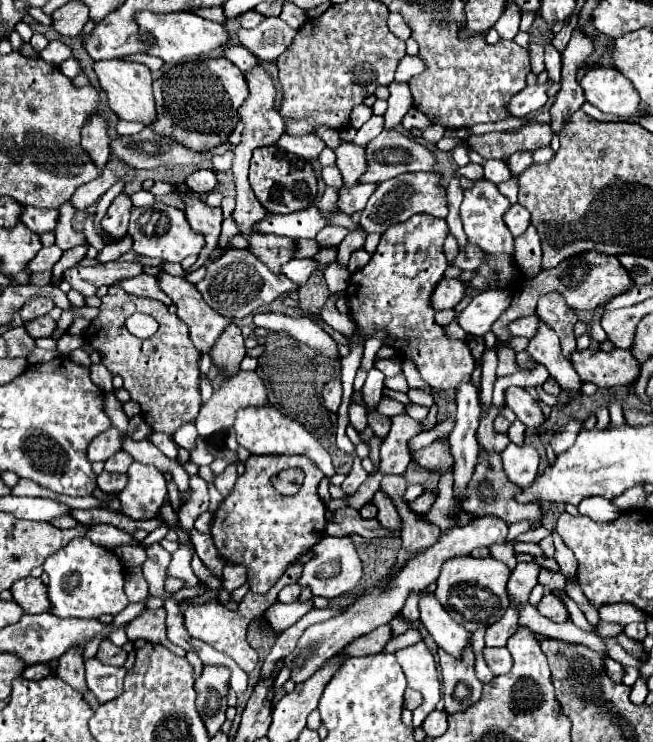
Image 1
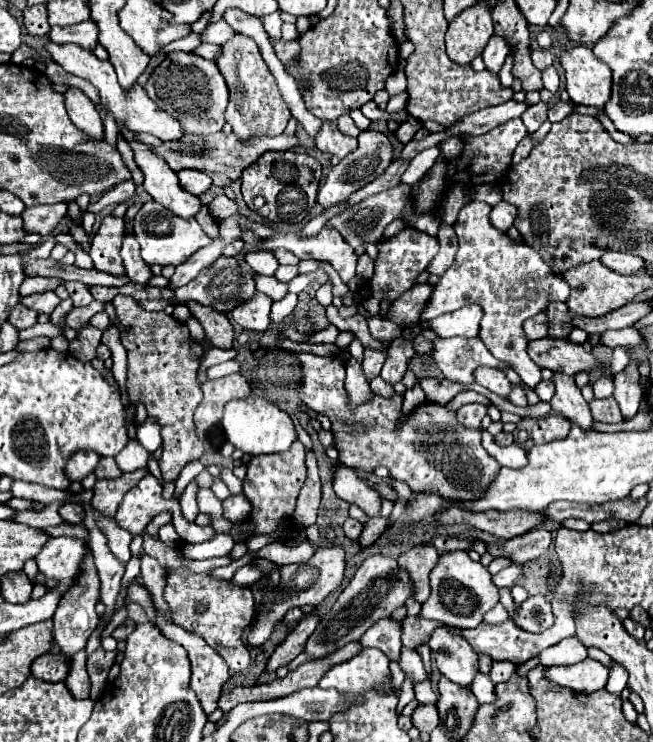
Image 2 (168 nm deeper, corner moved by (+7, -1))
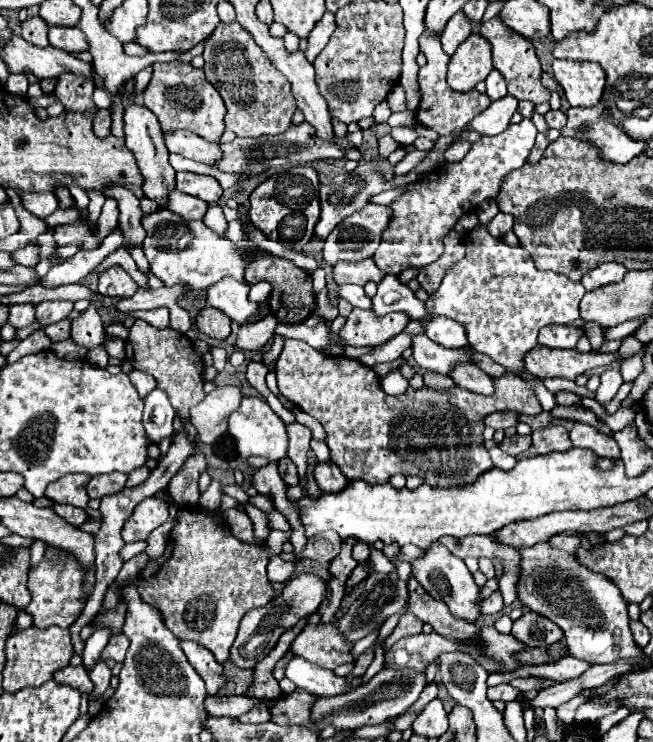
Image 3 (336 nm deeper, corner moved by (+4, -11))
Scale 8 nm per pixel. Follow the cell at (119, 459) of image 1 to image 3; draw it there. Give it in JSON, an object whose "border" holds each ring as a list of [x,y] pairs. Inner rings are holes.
{"border":[[[121,472],[93,476],[87,484],[87,494],[89,494],[89,498],[111,496],[111,494],[121,492],[125,488],[125,482],[127,482],[127,474],[121,474]]]}

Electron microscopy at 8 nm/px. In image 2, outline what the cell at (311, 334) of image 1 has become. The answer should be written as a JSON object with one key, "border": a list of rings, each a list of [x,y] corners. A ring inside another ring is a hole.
{"border":[[[256,292],[256,296],[240,306],[236,306],[230,316],[236,324],[240,324],[242,328],[246,330],[254,330],[254,332],[264,332],[266,328],[260,328],[260,326],[268,326],[268,310],[272,306],[272,300],[262,294],[262,292]]]}

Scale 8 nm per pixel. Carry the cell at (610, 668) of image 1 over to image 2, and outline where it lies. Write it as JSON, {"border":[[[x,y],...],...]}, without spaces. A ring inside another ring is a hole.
{"border":[[[586,658],[572,666],[552,666],[544,674],[548,680],[580,692],[594,692],[606,688],[608,668],[598,660]]]}

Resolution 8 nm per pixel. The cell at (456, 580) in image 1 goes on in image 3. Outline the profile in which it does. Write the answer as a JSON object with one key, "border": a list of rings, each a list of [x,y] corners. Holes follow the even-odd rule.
{"border":[[[433,542],[423,556],[419,556],[417,560],[413,560],[413,578],[433,596],[433,598],[439,598],[443,600],[451,614],[457,616],[457,618],[463,618],[467,622],[475,622],[477,614],[479,614],[479,586],[473,582],[473,576],[471,572],[467,570],[465,562],[457,556],[453,556],[443,544],[439,542]]]}

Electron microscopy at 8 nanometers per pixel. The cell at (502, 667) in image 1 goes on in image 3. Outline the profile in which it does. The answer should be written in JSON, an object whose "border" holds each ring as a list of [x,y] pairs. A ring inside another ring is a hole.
{"border":[[[499,684],[499,686],[495,686],[495,688],[489,688],[487,690],[487,696],[489,696],[489,700],[503,700],[503,702],[511,702],[511,700],[515,700],[517,696],[519,696],[519,690],[515,690],[513,686],[509,686],[509,684]]]}

